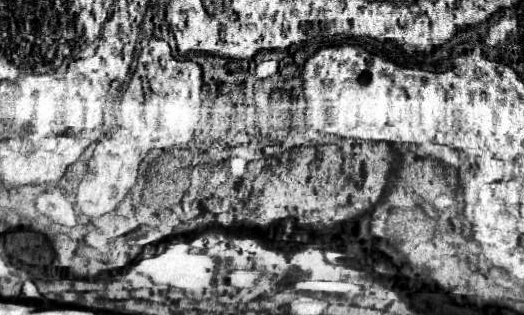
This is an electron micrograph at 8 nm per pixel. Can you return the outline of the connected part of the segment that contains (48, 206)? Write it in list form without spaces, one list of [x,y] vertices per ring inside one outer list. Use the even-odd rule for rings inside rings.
[[[53,188],[37,196],[35,208],[39,214],[47,216],[51,222],[63,224],[63,226],[75,226],[77,216],[73,210],[73,204],[65,198],[65,192],[61,188]]]

